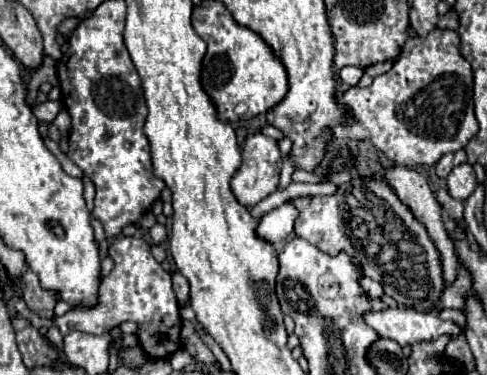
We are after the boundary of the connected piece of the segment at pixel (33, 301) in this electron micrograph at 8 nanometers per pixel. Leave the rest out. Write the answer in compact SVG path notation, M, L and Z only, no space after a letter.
M27 269L23 273L23 279L21 279L21 287L23 287L23 301L27 303L27 307L31 311L35 311L41 319L53 319L53 307L57 303L57 297L55 293L43 289L39 285L39 277Z

